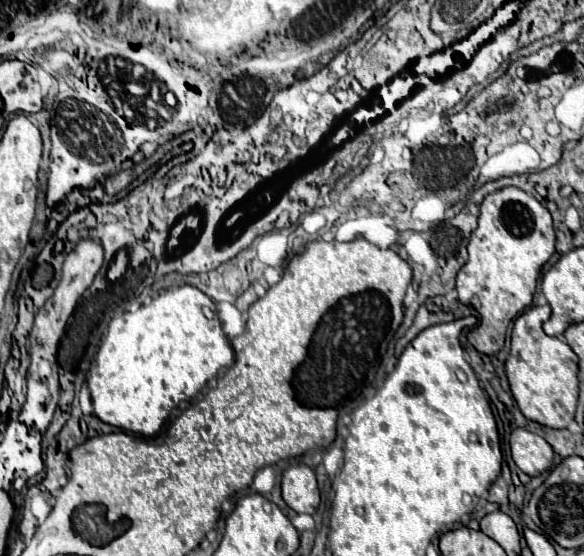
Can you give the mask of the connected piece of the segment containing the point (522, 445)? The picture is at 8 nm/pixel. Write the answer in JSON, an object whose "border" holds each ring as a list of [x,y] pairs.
{"border":[[[515,429],[509,445],[513,461],[529,477],[537,477],[553,465],[553,449],[541,435],[535,435],[527,429]]]}

